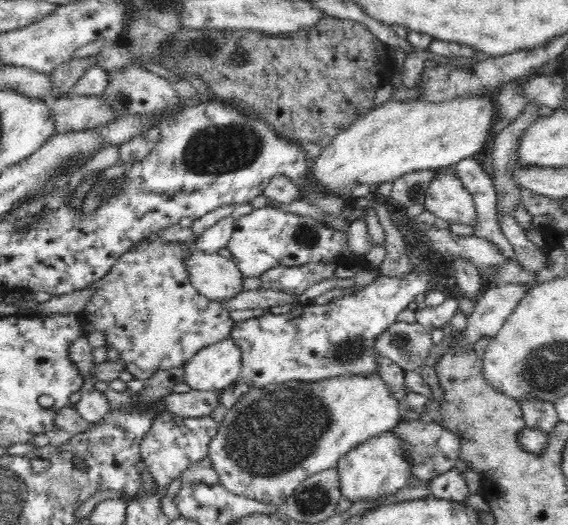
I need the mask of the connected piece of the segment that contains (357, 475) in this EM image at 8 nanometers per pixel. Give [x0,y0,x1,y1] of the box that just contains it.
[337,430,411,501]

